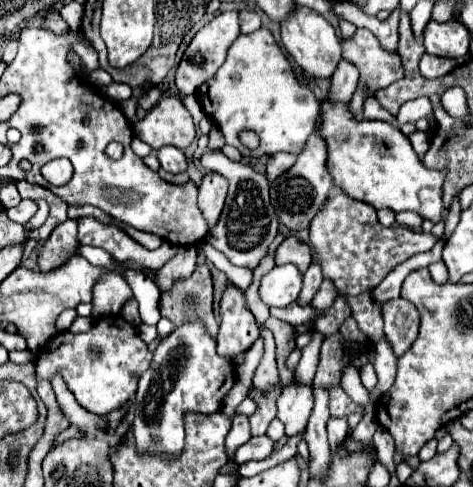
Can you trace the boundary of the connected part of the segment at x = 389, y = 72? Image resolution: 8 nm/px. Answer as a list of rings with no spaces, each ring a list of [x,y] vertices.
[[[357,29],[353,37],[349,39],[343,39],[343,57],[345,61],[353,63],[357,69],[359,69],[359,85],[357,85],[357,91],[353,93],[353,99],[349,101],[349,107],[351,107],[351,113],[353,113],[353,119],[361,119],[363,117],[363,103],[365,103],[365,95],[371,95],[375,97],[375,93],[379,89],[385,89],[389,87],[391,83],[399,81],[403,77],[403,65],[401,65],[401,57],[397,53],[389,53],[385,51],[377,37],[369,31],[369,29]]]

